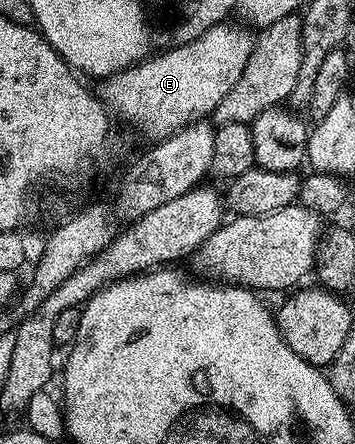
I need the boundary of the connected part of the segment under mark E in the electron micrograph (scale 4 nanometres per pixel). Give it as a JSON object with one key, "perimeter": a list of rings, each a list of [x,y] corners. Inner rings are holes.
{"perimeter":[[[235,21],[218,23],[213,25],[213,29],[209,29],[209,33],[201,33],[197,41],[189,41],[180,47],[168,46],[167,51],[160,55],[155,55],[152,59],[151,56],[144,58],[143,62],[127,67],[116,75],[110,75],[98,84],[97,91],[104,104],[118,118],[120,115],[125,122],[132,123],[147,141],[167,139],[190,123],[214,116],[217,105],[221,105],[221,97],[225,97],[225,93],[229,93],[229,89],[237,85],[241,73],[245,73],[245,65],[249,65],[249,53],[253,53],[254,48],[255,35],[246,26]]]}

